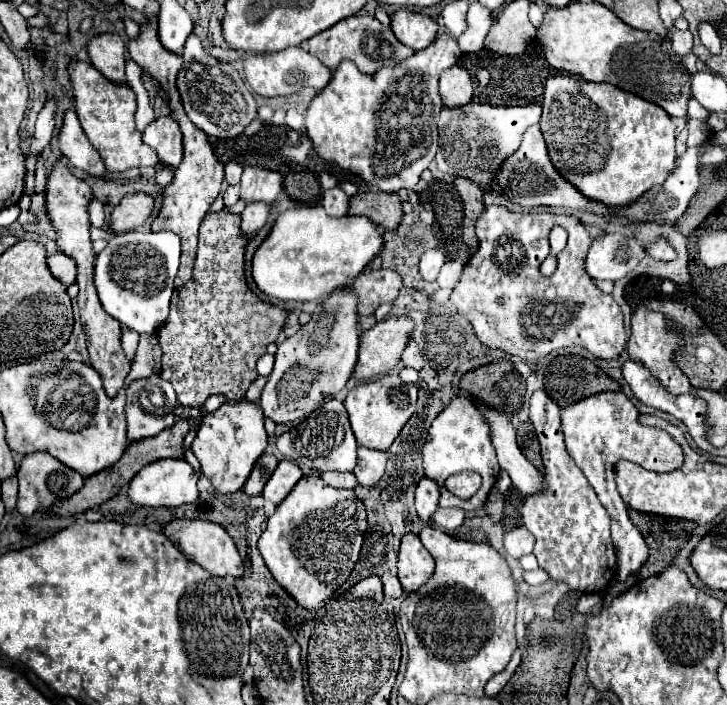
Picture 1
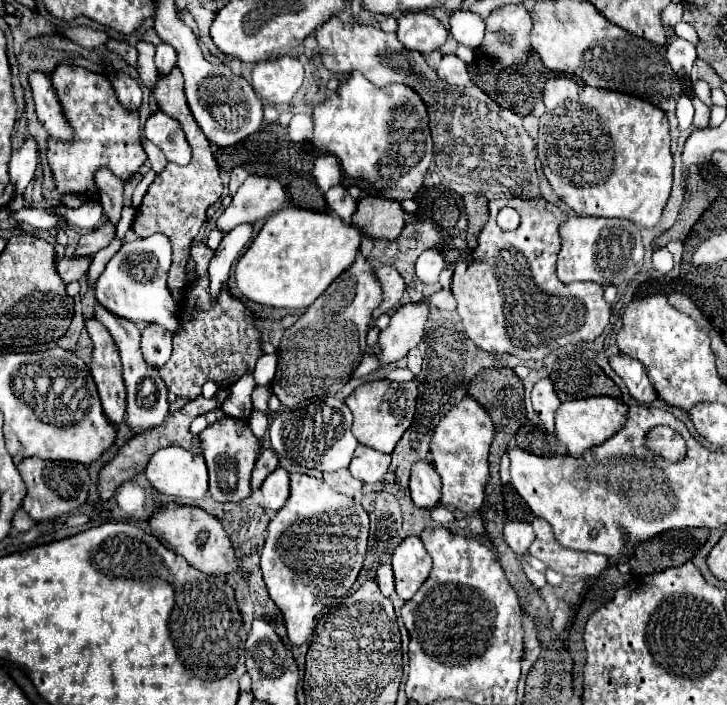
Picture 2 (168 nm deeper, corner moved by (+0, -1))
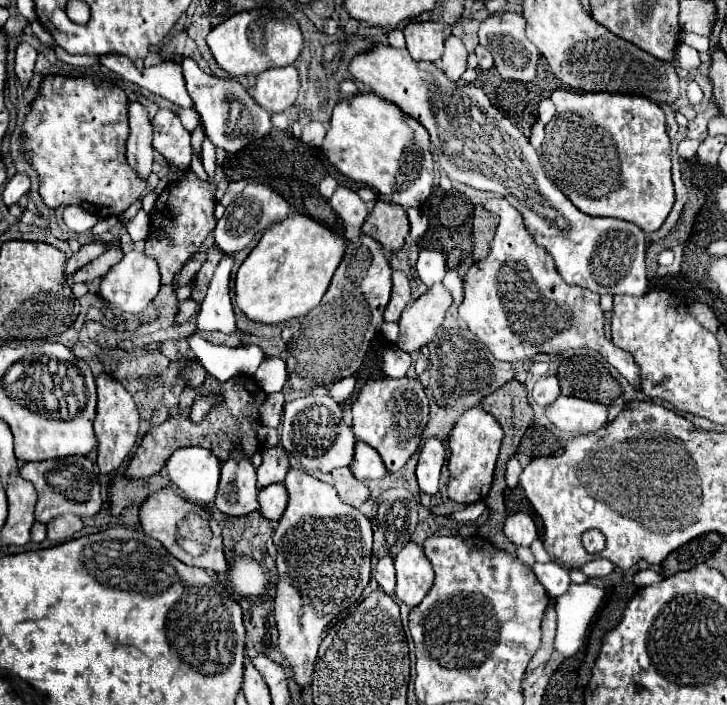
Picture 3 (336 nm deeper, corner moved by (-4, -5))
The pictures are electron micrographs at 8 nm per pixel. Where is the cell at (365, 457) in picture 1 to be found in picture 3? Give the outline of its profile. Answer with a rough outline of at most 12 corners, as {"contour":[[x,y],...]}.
{"contour":[[361,440],[349,470],[357,480],[379,480],[387,474],[381,456]]}

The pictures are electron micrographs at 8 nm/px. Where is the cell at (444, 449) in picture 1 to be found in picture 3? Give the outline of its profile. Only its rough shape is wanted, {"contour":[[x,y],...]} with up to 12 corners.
{"contour":[[481,406],[449,436],[453,502],[489,494],[503,430]]}

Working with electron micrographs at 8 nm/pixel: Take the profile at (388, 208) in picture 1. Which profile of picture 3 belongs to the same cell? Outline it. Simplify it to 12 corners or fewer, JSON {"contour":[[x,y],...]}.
{"contour":[[377,200],[363,232],[387,254],[399,252],[409,234],[405,208]]}

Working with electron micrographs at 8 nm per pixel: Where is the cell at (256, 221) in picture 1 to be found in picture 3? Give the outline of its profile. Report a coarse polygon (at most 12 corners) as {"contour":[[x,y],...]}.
{"contour":[[233,256],[215,270],[201,302],[197,330],[233,334],[229,298]]}

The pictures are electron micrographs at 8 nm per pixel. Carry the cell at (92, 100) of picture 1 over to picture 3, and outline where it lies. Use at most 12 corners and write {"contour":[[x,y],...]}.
{"contour":[[43,78],[23,146],[51,210],[123,214],[127,94]]}

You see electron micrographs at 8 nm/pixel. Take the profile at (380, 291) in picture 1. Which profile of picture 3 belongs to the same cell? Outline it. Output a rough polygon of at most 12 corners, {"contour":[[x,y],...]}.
{"contour":[[393,272],[393,292],[383,318],[397,322],[411,302],[409,280],[403,272]]}

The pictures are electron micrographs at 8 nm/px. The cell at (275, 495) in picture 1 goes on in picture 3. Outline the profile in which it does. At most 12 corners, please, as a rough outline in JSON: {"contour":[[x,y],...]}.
{"contour":[[283,484],[259,492],[259,512],[267,520],[279,520],[287,508]]}

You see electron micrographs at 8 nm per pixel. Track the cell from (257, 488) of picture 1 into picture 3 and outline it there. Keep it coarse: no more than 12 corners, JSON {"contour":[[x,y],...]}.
{"contour":[[283,448],[263,450],[257,488],[283,482],[289,458]]}

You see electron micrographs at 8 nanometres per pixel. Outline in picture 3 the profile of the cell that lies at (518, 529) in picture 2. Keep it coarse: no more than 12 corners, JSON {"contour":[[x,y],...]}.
{"contour":[[525,512],[507,516],[503,532],[515,546],[531,546],[537,526]]}

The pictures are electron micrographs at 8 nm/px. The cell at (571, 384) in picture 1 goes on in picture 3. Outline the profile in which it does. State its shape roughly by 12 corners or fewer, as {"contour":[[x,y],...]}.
{"contour":[[589,348],[559,358],[561,394],[609,406],[619,382]]}

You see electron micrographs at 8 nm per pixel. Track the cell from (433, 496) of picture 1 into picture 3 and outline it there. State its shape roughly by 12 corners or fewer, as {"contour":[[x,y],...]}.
{"contour":[[427,438],[419,452],[417,482],[423,494],[437,494],[443,442]]}

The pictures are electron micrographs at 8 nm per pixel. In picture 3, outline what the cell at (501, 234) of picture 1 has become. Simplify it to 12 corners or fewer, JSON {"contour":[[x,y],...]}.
{"contour":[[505,198],[459,316],[505,362],[590,348],[639,388],[603,334],[569,286]]}

